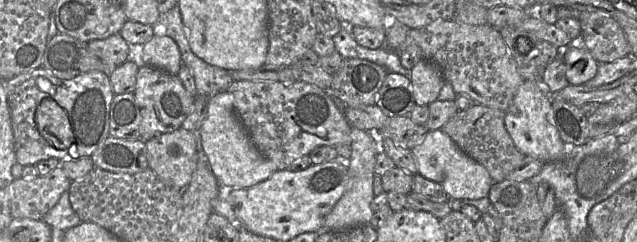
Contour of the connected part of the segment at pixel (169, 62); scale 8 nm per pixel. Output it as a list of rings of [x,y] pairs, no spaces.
[[[154,35],[129,60],[135,60],[138,67],[148,65],[170,74],[178,75],[182,65],[181,53],[177,43],[169,36]]]

